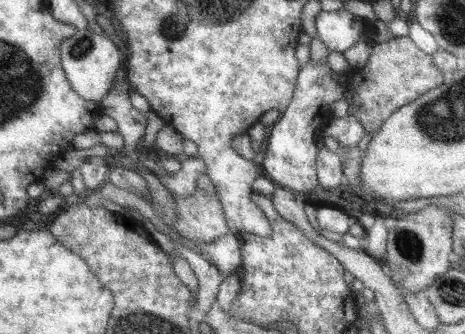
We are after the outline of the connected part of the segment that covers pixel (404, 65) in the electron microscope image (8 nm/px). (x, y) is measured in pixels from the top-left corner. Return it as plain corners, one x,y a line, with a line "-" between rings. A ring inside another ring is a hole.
409,36
392,38
384,43
374,42
372,52
364,67
349,70
341,79
348,86
352,94
347,113
355,117
366,132
373,135
382,127
385,121
402,106
418,101
421,95
435,87
441,86
448,79
443,75
441,69
436,66
433,56
426,54
413,42

